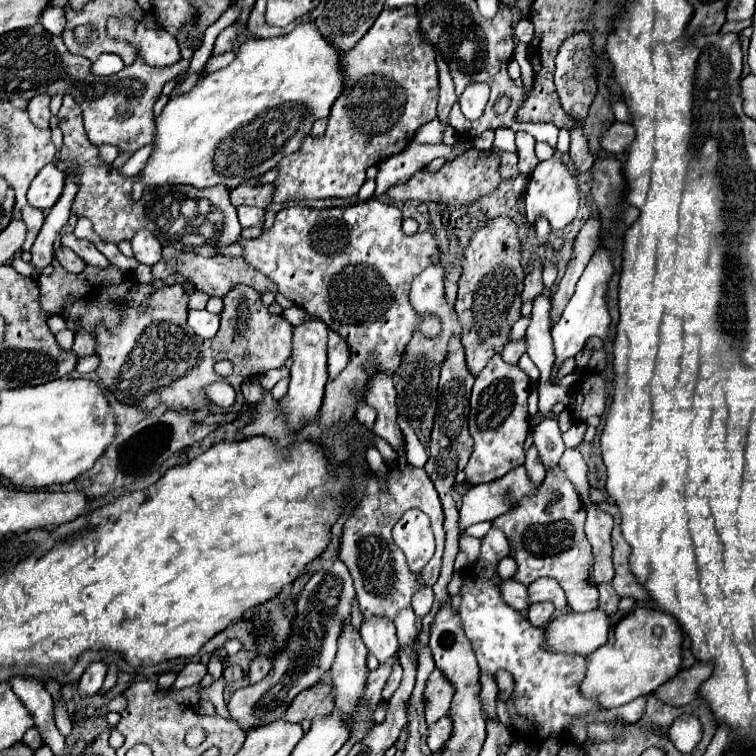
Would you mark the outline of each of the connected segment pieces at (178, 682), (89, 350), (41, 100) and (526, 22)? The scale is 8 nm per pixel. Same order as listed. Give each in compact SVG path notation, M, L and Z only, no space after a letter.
M189 662L185 664L185 668L177 674L175 682L173 682L173 690L181 690L193 684L199 684L203 680L203 662Z
M75 332L75 344L71 348L77 356L91 356L95 354L95 338L87 332Z
M41 94L41 96L35 96L31 102L29 102L29 118L33 124L37 124L37 128L49 128L49 100L51 96L47 94Z
M529 18L521 19L514 29L514 35L518 41L530 44L533 39L534 26Z

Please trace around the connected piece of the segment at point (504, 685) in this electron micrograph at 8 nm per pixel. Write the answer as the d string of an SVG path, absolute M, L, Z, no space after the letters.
M499 670L497 672L497 686L499 686L499 698L503 698L503 700L511 698L513 688L515 688L513 676L509 672L505 672L505 670Z

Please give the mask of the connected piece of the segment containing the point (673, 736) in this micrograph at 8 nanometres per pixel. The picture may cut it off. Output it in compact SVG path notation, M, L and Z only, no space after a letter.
M683 714L673 722L673 726L668 728L665 734L679 751L690 754L701 741L703 729L695 716Z

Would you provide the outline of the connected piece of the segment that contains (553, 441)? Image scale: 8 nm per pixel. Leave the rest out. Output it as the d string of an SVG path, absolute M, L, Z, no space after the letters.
M545 418L535 430L533 430L533 444L541 454L541 462L545 468L555 468L565 444L561 440L561 432L559 426L555 422L555 418Z

